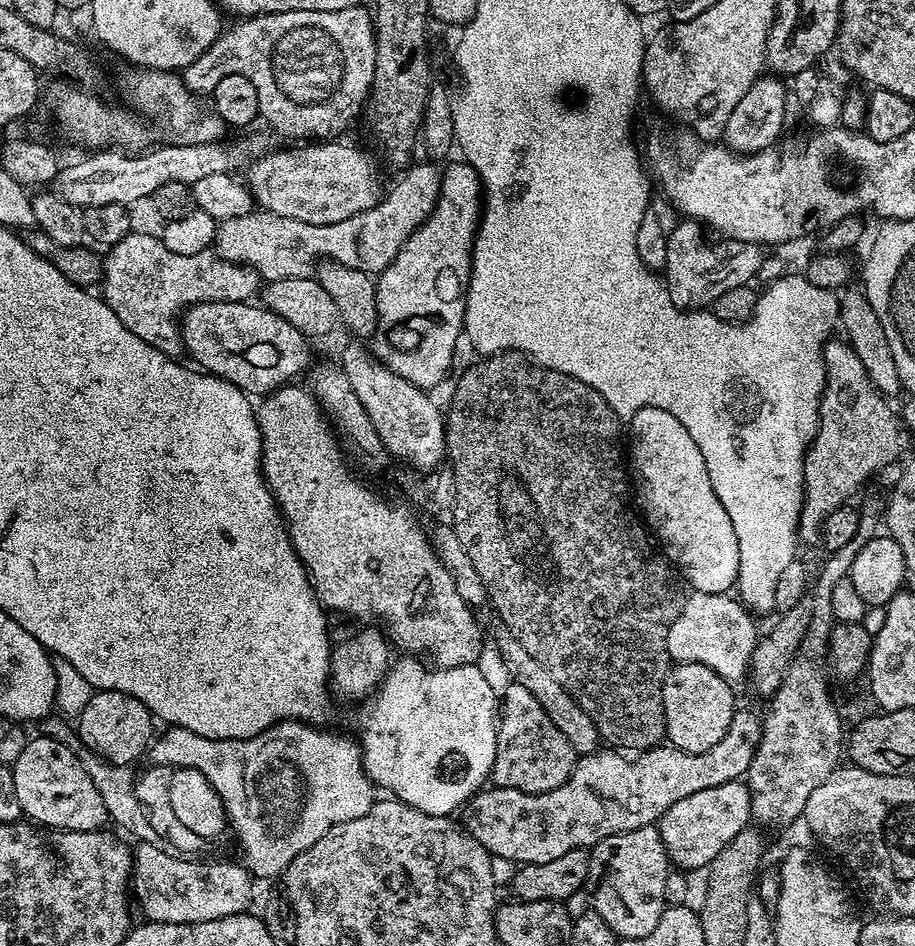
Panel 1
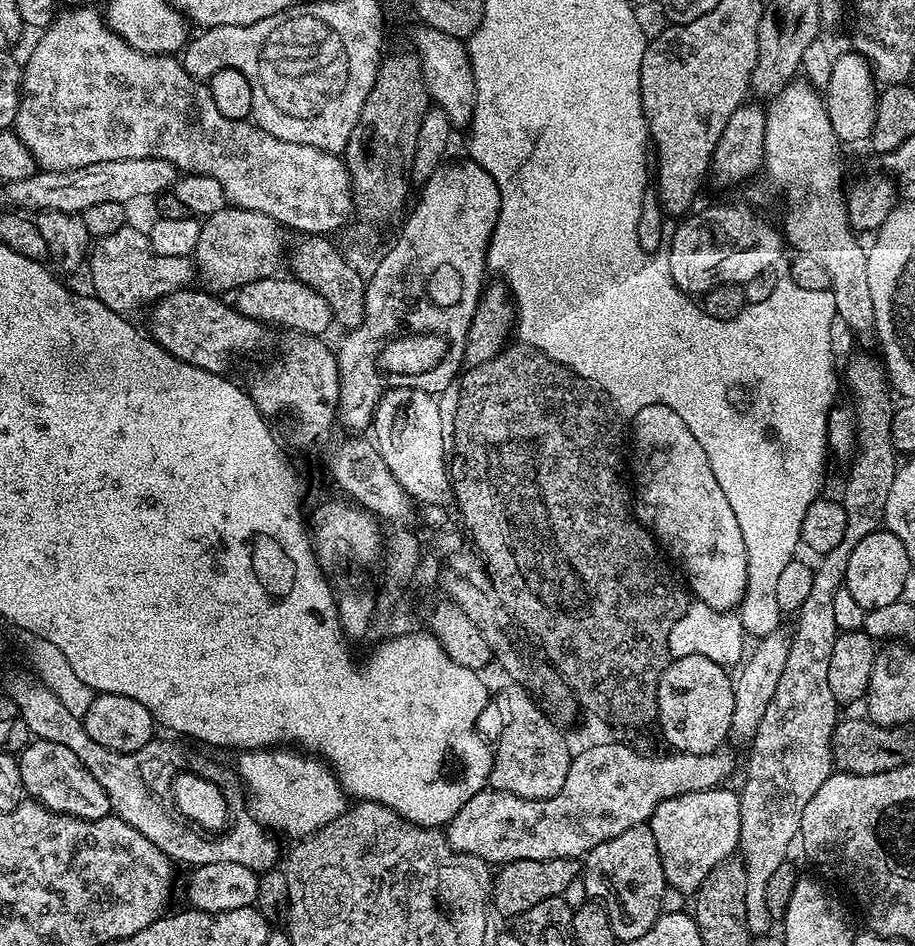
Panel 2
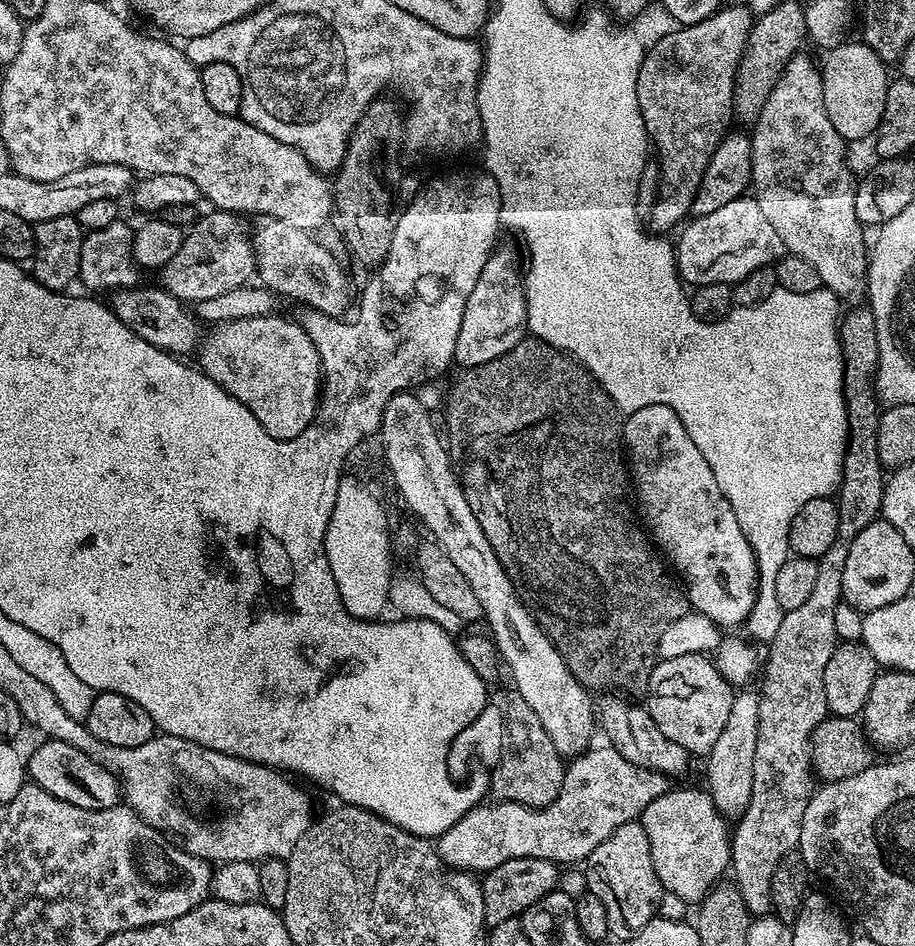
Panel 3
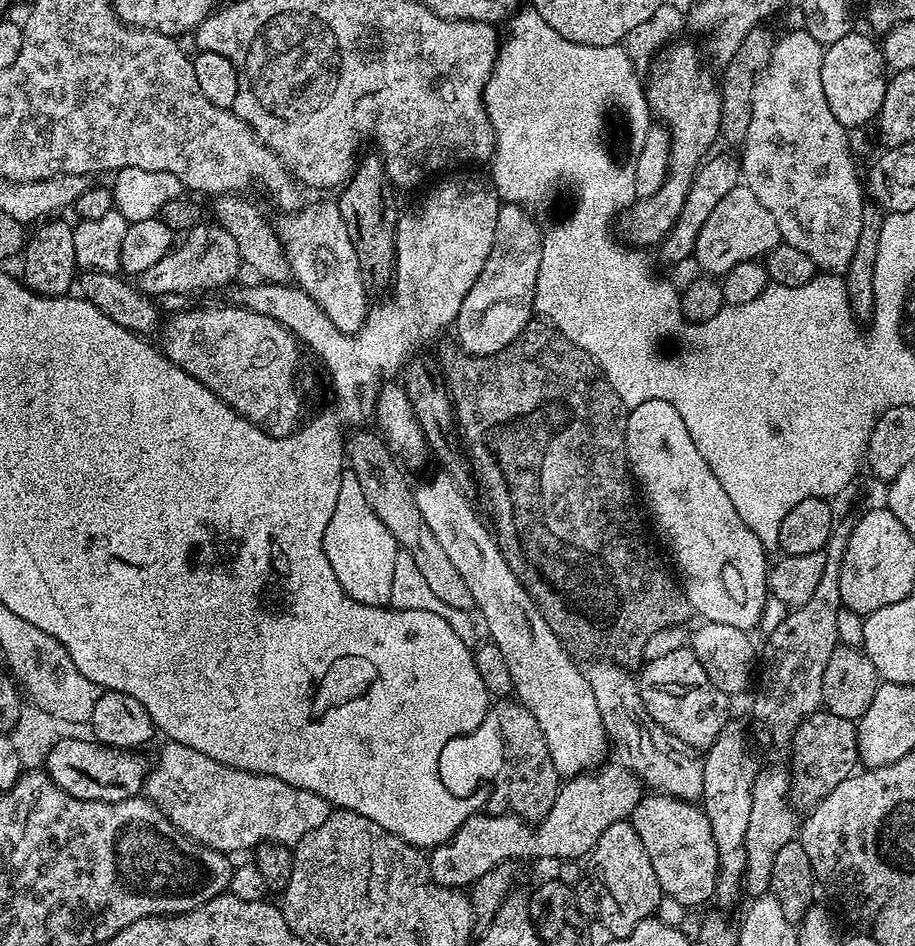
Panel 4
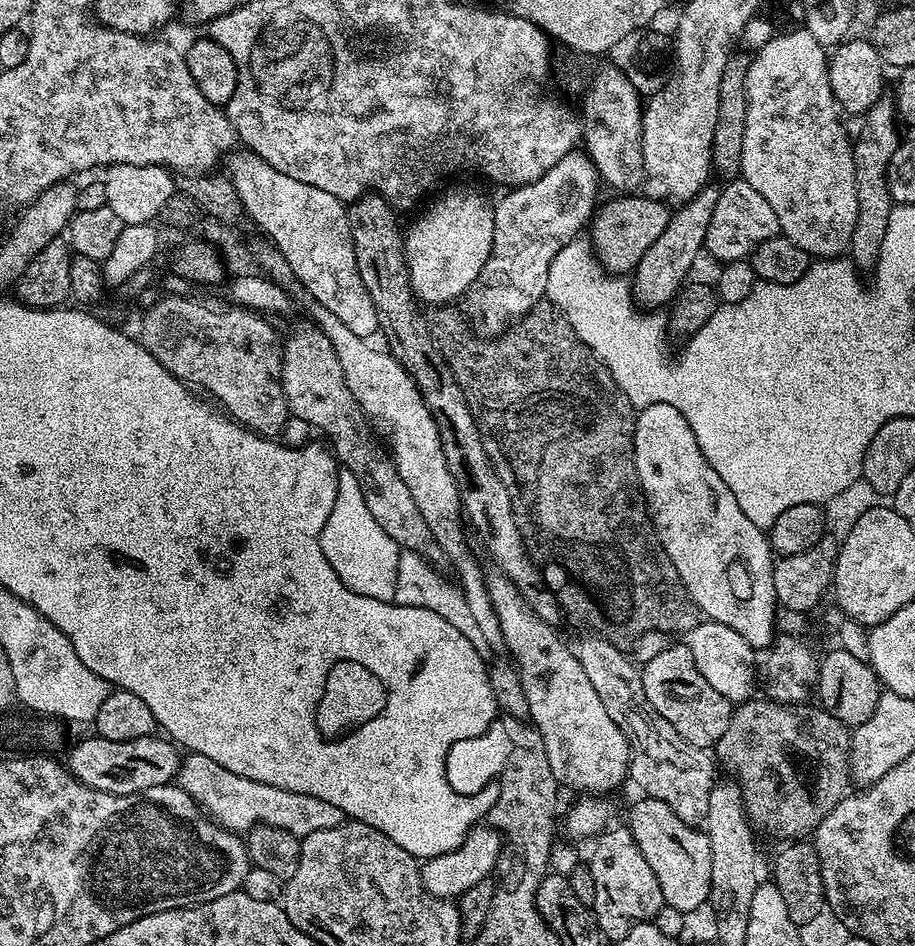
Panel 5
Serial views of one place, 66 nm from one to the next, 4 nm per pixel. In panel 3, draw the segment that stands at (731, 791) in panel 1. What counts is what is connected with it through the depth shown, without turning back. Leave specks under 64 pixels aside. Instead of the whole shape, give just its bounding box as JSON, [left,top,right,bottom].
[639,786,732,906]

